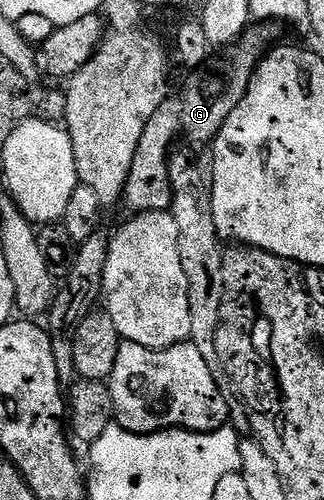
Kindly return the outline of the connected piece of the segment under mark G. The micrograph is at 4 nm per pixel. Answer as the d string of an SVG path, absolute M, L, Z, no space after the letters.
M257 22L246 28L241 39L228 49L229 57L221 68L225 80L197 80L187 85L178 96L177 93L170 95L163 106L159 106L159 110L145 121L143 138L139 138L139 150L135 150L135 162L131 164L125 183L123 204L130 208L130 213L169 212L172 209L173 184L169 180L172 144L182 136L189 144L212 145L219 130L223 130L223 122L231 118L231 110L243 102L258 64L265 59L271 46L278 43L276 40L281 36L281 28L277 22Z

